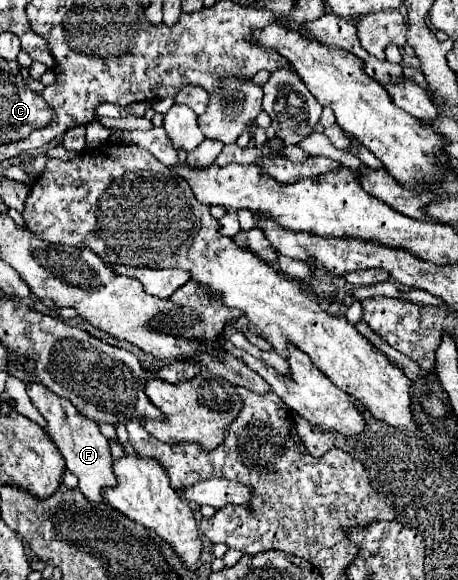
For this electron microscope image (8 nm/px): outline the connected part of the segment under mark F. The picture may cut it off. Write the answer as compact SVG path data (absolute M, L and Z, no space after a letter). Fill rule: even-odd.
M35 380L27 382L27 394L29 394L33 406L45 416L47 432L49 432L51 440L57 444L59 452L63 454L67 470L77 474L79 490L87 496L87 500L103 502L101 490L105 486L113 486L115 476L111 472L113 458L111 458L109 442L101 434L99 426L93 420L87 420L87 416L79 416L79 412L75 412L73 404L67 404L67 400L63 400L61 396L55 396L53 392L47 392L47 388L43 388L43 384L35 384Z

